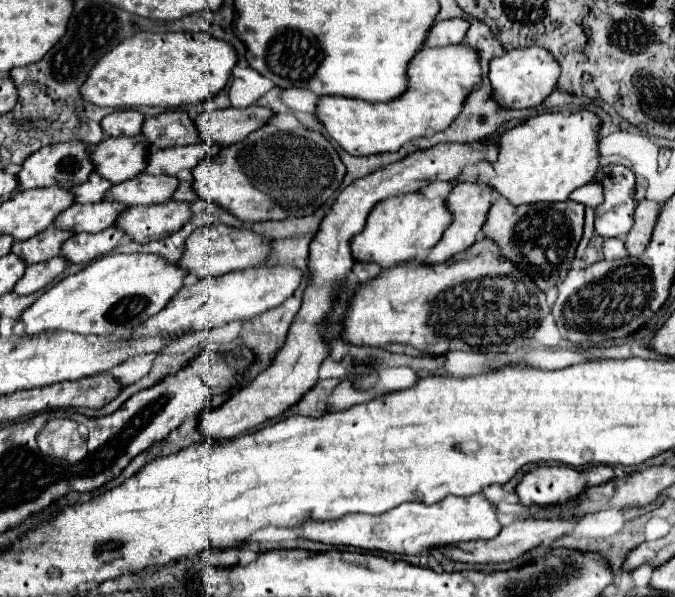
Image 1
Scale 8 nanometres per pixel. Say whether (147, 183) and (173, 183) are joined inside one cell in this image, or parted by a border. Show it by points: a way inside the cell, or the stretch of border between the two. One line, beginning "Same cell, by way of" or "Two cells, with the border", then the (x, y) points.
Same cell, by way of (159, 189)

